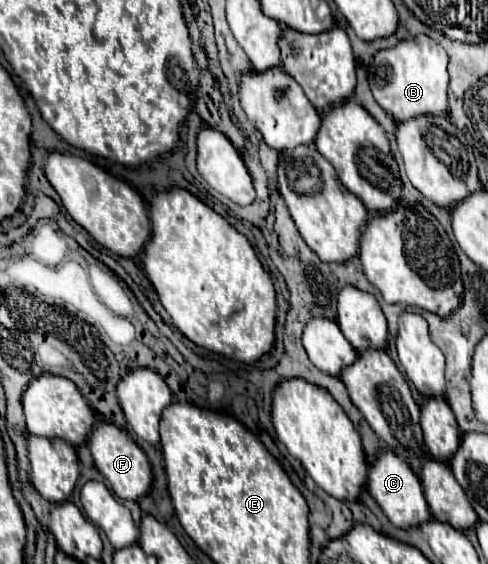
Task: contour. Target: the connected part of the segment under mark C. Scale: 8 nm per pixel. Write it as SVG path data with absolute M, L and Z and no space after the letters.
M393 451L377 453L377 457L373 459L373 463L369 465L369 471L367 471L367 489L395 527L407 529L407 527L421 525L427 519L431 519L431 511L429 511L429 505L423 497L419 477Z

